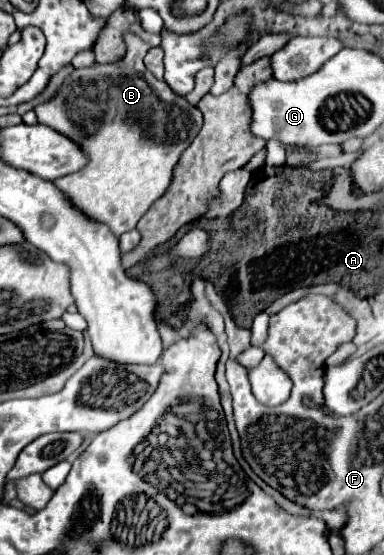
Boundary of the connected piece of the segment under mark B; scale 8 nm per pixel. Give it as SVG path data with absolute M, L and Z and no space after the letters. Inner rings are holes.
M128 33L128 53L122 61L114 65L94 65L86 69L74 69L72 75L64 81L60 93L44 105L38 105L36 117L38 123L60 131L86 153L88 163L66 177L54 179L56 187L72 199L74 207L80 207L88 219L106 223L117 237L136 228L138 219L150 209L150 205L164 195L170 185L172 169L180 159L180 153L192 143L202 127L202 113L198 107L192 107L186 99L176 95L164 81L158 81L142 63L146 51L150 49L136 35Z

